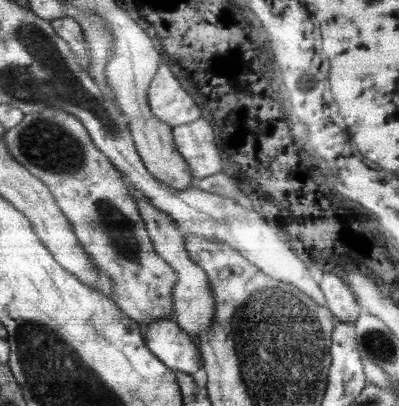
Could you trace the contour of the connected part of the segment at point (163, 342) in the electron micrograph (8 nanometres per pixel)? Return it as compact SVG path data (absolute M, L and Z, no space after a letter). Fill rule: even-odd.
M171 318L156 319L144 328L146 346L169 369L194 374L200 367L200 355L192 338Z

